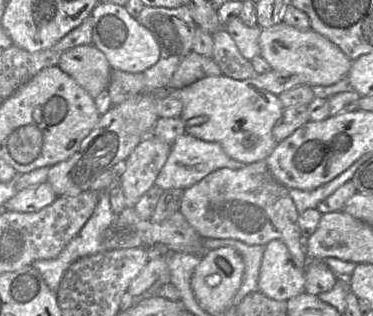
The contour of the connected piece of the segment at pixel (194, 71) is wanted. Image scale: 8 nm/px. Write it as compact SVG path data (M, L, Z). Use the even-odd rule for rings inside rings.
M192 50L178 65L171 77L168 88L182 88L203 77L221 74L220 67L212 57L200 55Z

